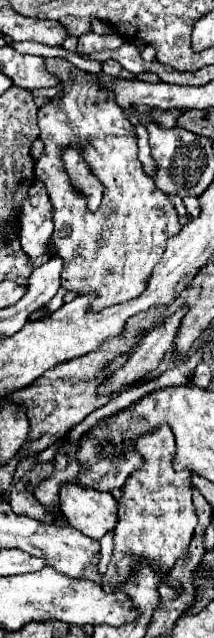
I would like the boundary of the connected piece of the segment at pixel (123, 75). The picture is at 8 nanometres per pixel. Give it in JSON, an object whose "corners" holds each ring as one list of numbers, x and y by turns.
{"corners":[[112,59,102,65,102,73,110,75,110,77,116,77,116,79,134,79,132,73,128,73,118,61,112,61]]}

